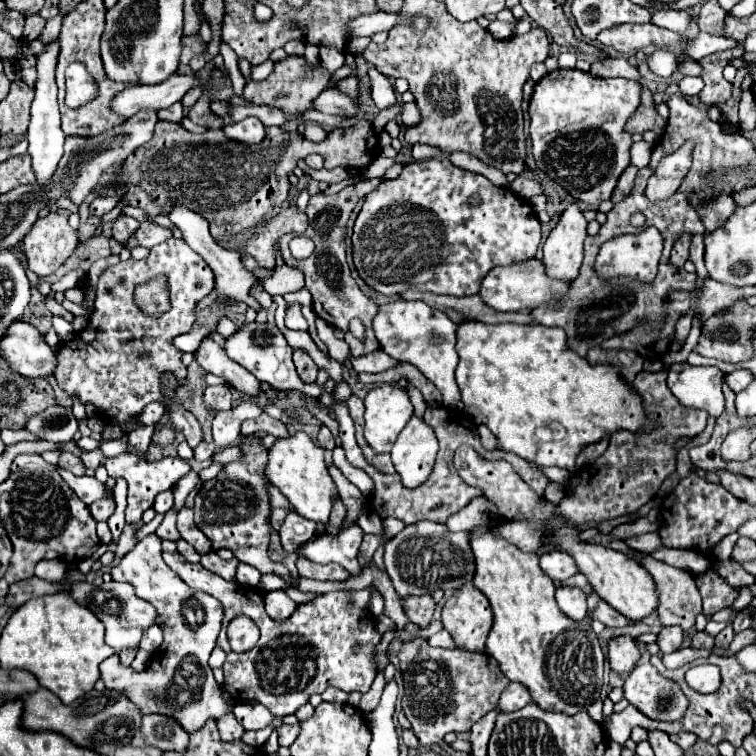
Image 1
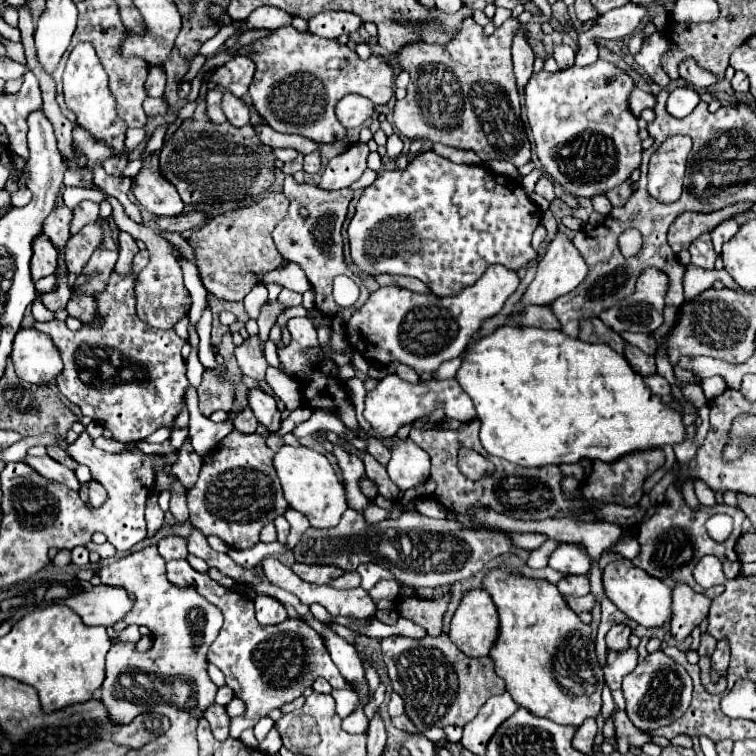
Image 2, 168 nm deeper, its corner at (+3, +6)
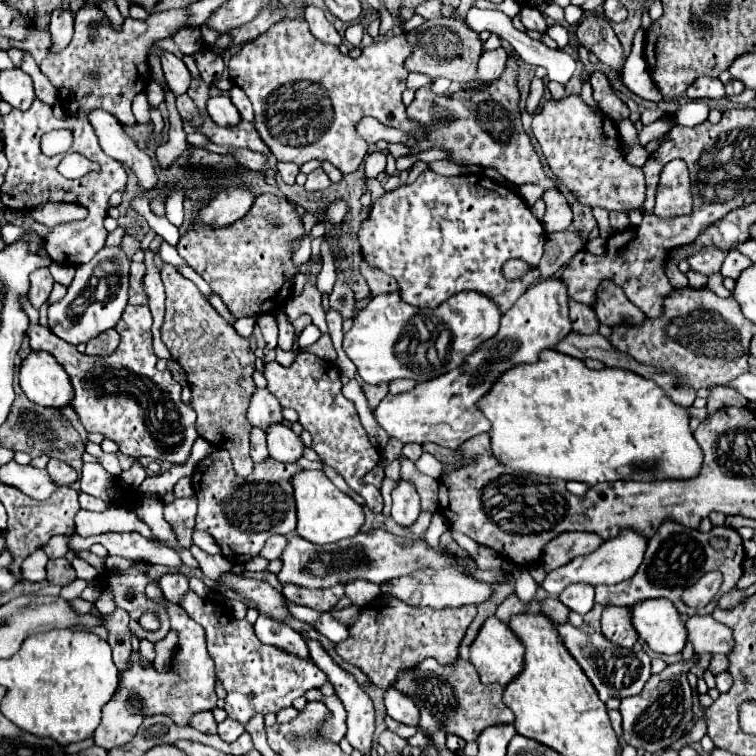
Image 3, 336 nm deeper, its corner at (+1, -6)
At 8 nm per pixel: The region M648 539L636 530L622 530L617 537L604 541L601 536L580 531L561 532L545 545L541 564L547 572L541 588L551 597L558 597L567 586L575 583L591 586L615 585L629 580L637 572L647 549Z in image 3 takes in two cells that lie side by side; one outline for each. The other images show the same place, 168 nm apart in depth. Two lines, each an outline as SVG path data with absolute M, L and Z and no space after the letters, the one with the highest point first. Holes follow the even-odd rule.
M622 530L617 537L604 541L595 552L589 553L587 556L579 556L577 559L570 560L568 564L548 572L541 588L548 592L551 597L558 597L560 592L563 592L570 584L582 583L596 587L615 585L629 580L637 572L641 561L643 561L647 542L648 539L638 534L636 530Z
M580 531L561 532L545 545L541 564L545 572L551 572L579 556L587 556L599 549L604 540L601 536Z

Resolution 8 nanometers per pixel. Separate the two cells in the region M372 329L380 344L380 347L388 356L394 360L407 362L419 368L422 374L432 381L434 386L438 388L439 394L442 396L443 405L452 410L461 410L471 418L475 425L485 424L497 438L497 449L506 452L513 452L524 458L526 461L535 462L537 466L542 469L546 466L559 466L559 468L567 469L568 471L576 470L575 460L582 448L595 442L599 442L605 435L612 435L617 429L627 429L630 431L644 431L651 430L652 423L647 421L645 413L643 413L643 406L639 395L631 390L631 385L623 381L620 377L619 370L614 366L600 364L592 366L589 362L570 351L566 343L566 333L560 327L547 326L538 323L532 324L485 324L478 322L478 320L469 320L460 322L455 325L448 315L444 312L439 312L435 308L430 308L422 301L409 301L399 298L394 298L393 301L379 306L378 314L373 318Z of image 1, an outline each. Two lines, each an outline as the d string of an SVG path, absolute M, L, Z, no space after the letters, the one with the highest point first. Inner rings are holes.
M394 298L393 301L379 306L378 314L372 321L372 329L381 349L388 356L419 368L422 374L438 388L445 407L463 411L465 406L455 378L455 369L459 360L455 349L456 325L448 315L430 308L422 301Z
M469 320L460 322L456 325L456 353L458 353L459 360L455 369L455 378L458 383L458 389L461 393L461 400L465 408L464 413L471 418L475 425L485 424L497 438L497 449L506 452L513 452L524 458L526 461L535 462L537 466L542 469L546 466L559 466L559 468L567 469L568 471L576 470L575 460L582 448L595 442L599 442L605 435L612 435L617 429L627 429L630 431L644 431L651 430L652 423L647 421L645 413L643 413L643 406L639 395L631 390L631 385L623 381L620 377L619 370L614 366L600 364L592 366L589 362L570 351L566 343L566 333L560 327L547 326L538 323L532 324L485 324L478 322L478 320Z

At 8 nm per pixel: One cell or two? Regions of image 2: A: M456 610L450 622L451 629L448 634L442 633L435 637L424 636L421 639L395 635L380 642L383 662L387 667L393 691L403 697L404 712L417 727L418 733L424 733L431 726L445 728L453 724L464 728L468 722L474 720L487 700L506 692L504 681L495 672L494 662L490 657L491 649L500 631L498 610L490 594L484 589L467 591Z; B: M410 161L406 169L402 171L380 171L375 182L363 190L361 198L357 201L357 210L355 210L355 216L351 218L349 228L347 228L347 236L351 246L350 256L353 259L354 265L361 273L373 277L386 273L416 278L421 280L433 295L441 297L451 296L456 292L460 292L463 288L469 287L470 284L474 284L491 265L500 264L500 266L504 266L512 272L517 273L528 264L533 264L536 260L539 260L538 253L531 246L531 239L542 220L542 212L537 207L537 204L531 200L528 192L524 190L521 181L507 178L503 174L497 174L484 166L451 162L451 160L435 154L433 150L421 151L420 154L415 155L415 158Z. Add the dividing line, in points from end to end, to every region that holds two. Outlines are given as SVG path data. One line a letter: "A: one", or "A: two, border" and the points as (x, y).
A: two, border (448, 634), (454, 645), (467, 656), (489, 657)
B: one

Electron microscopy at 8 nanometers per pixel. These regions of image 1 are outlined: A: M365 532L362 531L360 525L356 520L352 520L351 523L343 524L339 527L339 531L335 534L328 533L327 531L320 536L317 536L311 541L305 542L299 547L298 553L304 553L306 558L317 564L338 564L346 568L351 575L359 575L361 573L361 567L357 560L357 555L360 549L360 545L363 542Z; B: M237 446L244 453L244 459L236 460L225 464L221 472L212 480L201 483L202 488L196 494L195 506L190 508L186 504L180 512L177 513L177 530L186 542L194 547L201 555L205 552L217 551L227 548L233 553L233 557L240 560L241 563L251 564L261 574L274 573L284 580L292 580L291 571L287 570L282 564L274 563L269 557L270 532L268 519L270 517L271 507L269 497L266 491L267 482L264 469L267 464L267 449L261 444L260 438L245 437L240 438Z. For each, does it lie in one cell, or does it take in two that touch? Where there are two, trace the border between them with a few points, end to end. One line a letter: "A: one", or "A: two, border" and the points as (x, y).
A: one
B: two, border (193, 508), (194, 523), (207, 537), (213, 550)

